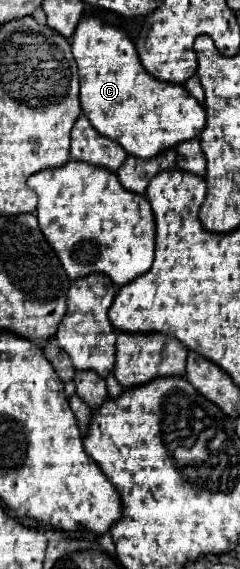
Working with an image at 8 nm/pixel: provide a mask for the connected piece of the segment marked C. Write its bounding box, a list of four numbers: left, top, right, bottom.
[72,17,206,159]

